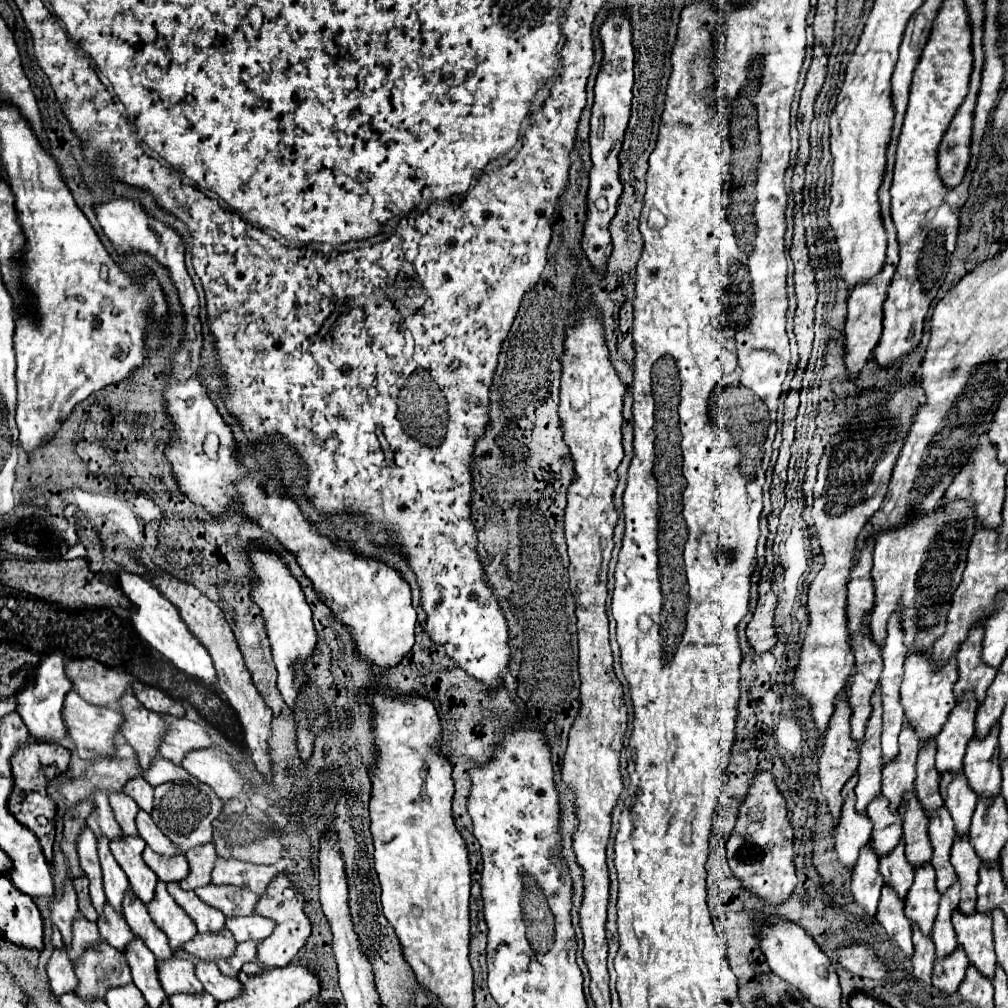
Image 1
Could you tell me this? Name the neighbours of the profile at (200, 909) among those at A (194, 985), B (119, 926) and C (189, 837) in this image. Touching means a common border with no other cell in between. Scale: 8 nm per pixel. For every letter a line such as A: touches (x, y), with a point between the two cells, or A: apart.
A: apart
B: apart
C: apart

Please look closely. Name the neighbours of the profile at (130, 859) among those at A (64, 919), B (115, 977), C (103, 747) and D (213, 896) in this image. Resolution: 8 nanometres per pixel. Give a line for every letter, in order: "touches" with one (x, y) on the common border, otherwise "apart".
A: apart
B: apart
C: apart
D: apart

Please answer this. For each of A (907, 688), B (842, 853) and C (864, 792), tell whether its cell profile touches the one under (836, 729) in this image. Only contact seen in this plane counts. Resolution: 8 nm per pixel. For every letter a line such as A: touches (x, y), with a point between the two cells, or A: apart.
A: apart
B: touches (843, 799)
C: touches (858, 760)

